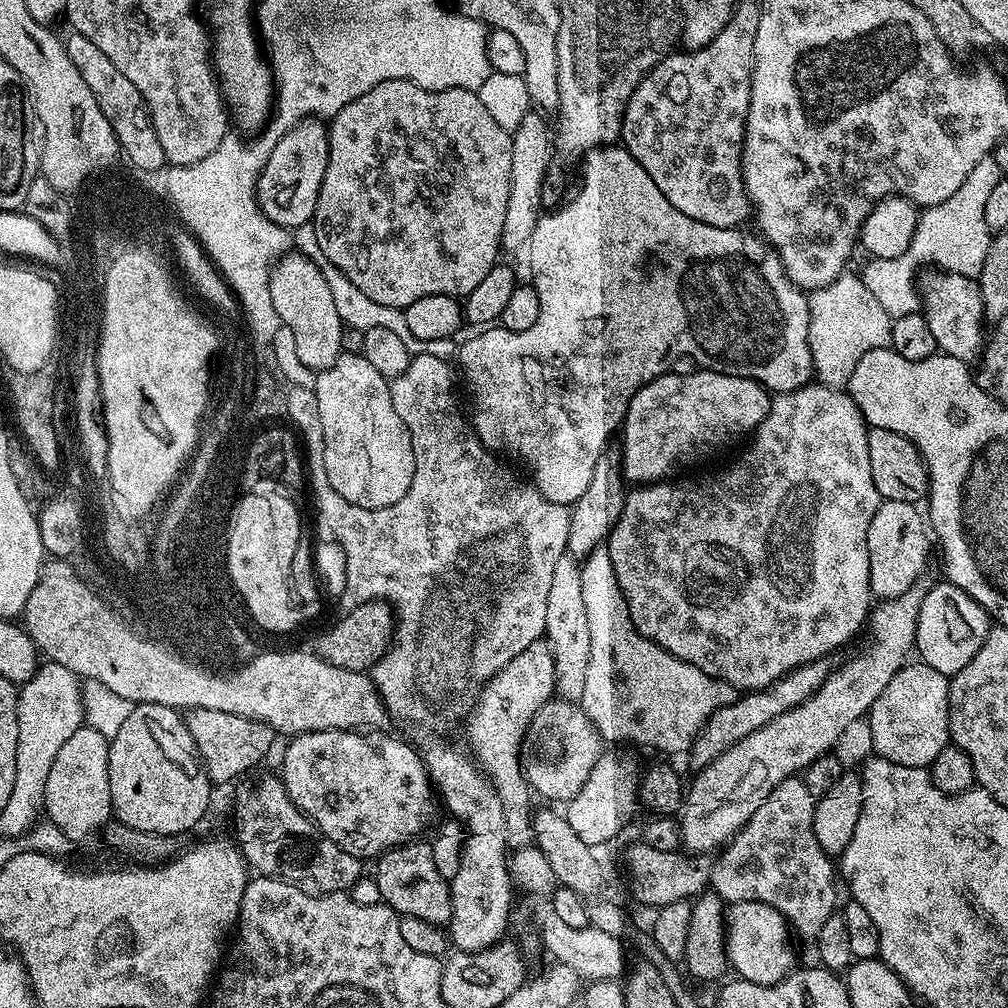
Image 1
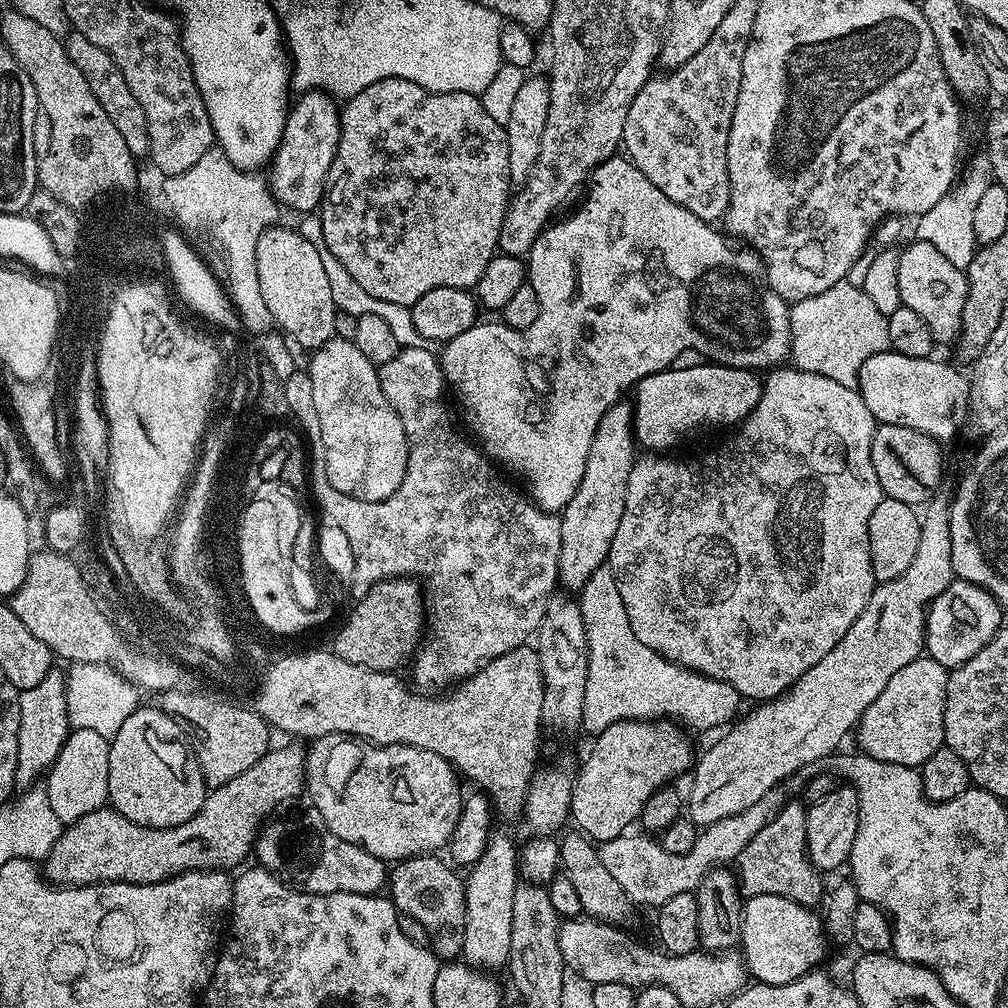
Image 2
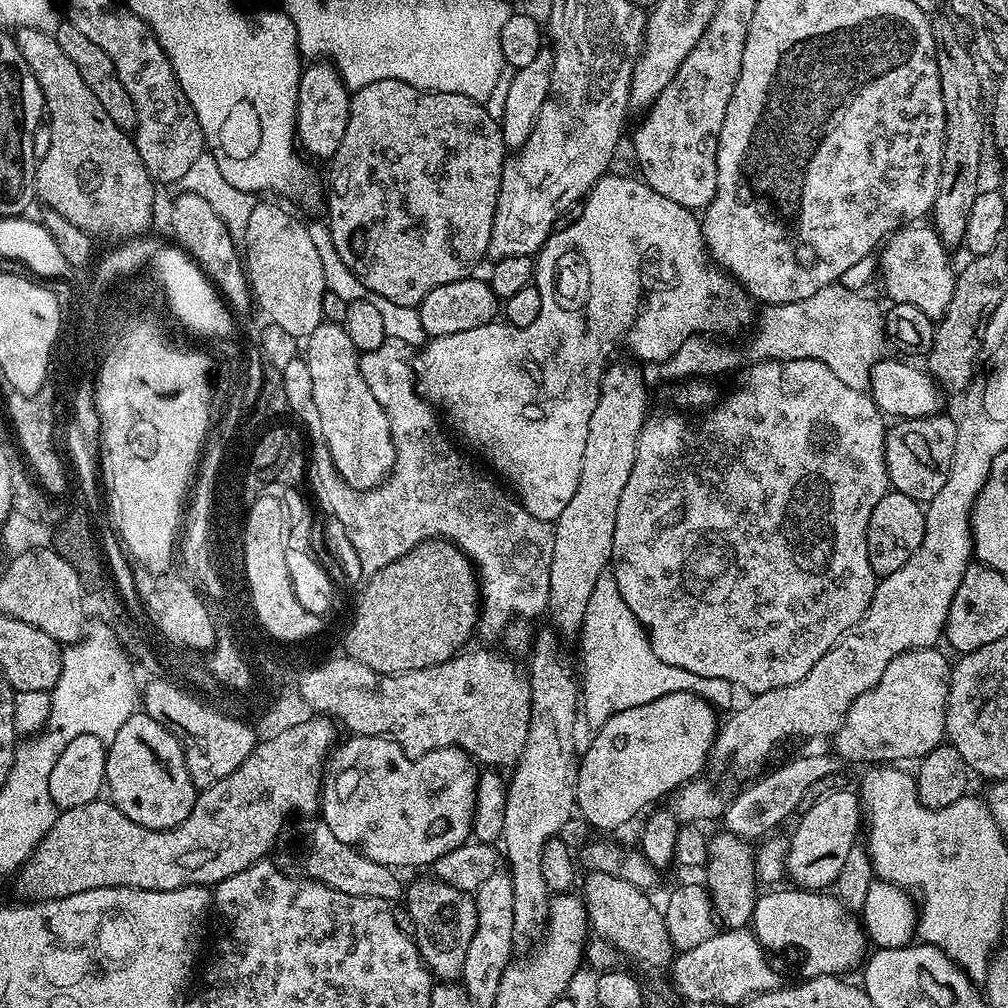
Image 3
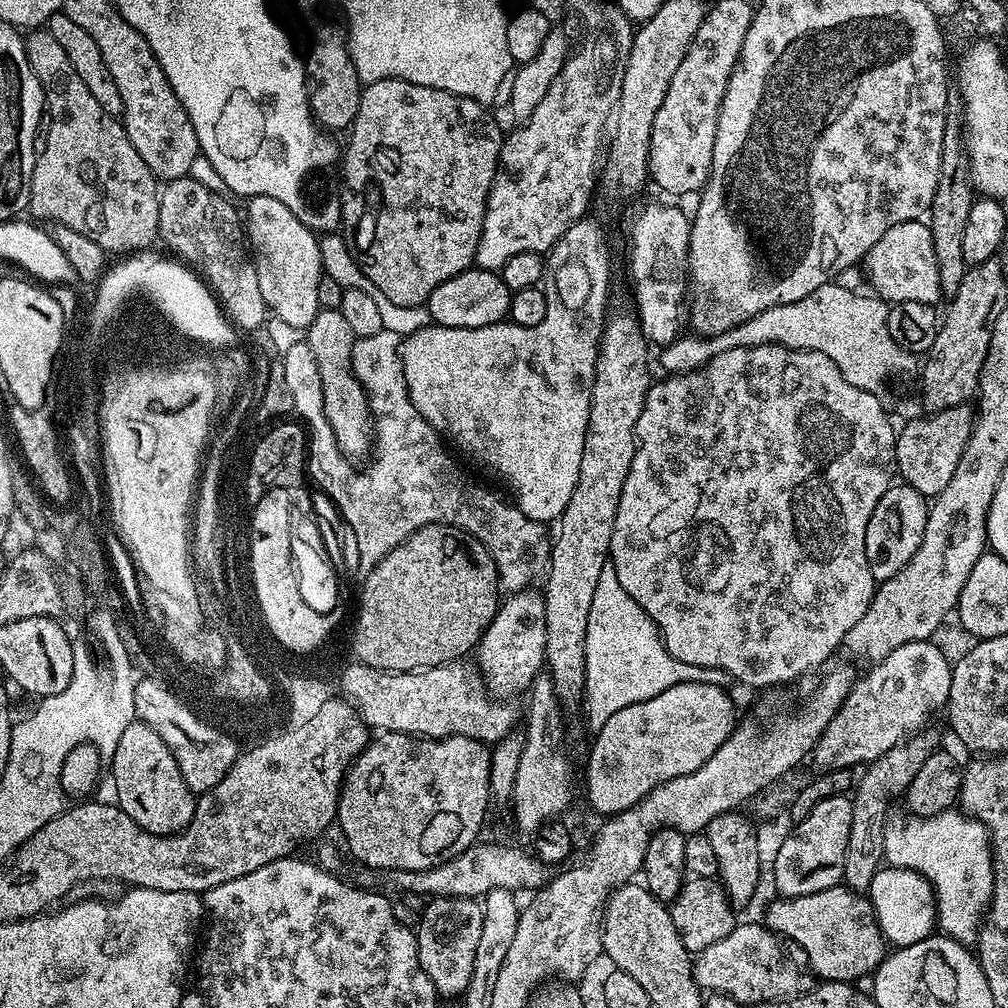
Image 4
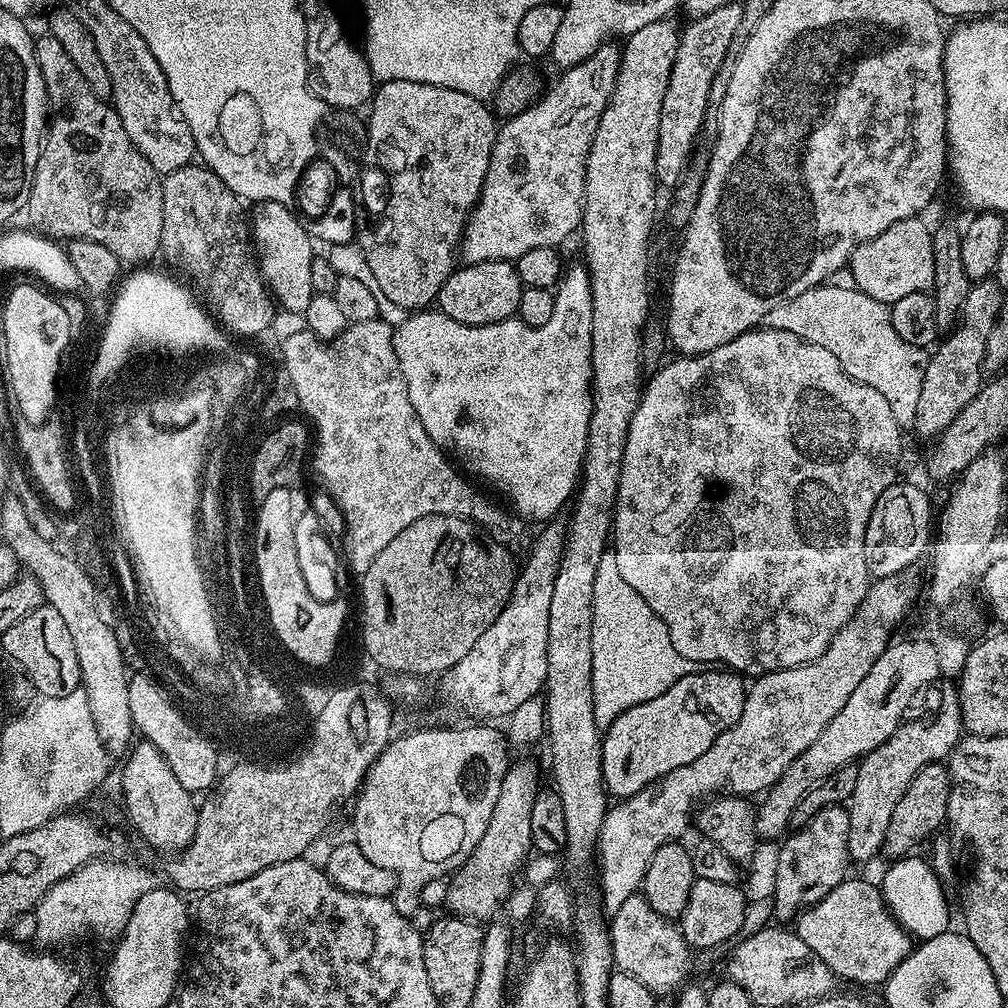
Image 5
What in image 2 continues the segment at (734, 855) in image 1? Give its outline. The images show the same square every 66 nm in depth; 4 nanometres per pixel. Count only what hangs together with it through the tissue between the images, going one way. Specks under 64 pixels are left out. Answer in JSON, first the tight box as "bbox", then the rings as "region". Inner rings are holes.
{"bbox":[734,803,826,906],"region":[[[784,803],[782,810],[778,810],[777,816],[768,822],[766,826],[763,826],[762,830],[758,831],[758,834],[755,834],[754,838],[746,843],[746,848],[742,849],[739,856],[736,857],[734,868],[738,873],[739,883],[748,896],[778,894],[799,904],[816,906],[821,903],[826,887],[824,888],[823,882],[820,881],[822,879],[821,873],[814,867],[808,857],[808,847],[806,846],[806,818],[808,813],[805,805],[803,803],[800,804]]]}

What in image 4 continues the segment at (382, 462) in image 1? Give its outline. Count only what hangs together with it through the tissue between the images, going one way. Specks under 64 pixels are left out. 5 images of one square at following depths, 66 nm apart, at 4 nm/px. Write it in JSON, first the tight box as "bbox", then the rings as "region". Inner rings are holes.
{"bbox":[305,309,372,456],"region":[[[320,309],[306,329],[305,341],[314,354],[323,388],[323,408],[343,455],[362,456],[372,446],[372,419],[368,396],[352,370],[352,348],[356,337],[339,309]]]}

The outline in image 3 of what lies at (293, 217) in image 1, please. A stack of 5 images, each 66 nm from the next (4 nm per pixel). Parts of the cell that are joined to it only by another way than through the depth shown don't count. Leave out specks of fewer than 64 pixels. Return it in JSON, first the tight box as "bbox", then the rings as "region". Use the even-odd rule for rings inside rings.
{"bbox":[296,62,350,161],"region":[[[312,62],[301,71],[296,103],[296,139],[305,153],[327,161],[338,150],[350,118],[350,89],[328,62]]]}

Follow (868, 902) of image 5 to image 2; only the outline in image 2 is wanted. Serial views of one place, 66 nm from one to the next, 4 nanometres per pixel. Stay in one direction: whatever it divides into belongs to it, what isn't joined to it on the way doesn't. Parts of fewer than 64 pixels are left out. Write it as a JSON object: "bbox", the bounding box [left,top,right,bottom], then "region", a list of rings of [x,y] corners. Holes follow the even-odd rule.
{"bbox":[738,894,830,986],"region":[[[758,894],[745,899],[738,944],[742,949],[745,965],[753,981],[782,986],[794,982],[799,976],[805,976],[819,965],[816,963],[823,958],[824,951],[827,950],[828,944],[830,945],[830,940],[826,935],[823,919],[819,915],[816,917],[812,912],[815,911],[809,905],[799,904],[778,894]]]}

